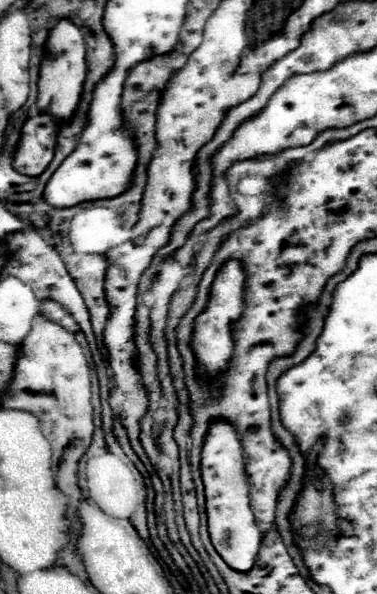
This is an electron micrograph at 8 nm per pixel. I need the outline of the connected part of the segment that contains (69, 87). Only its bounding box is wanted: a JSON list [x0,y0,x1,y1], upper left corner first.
[38,19,86,121]

